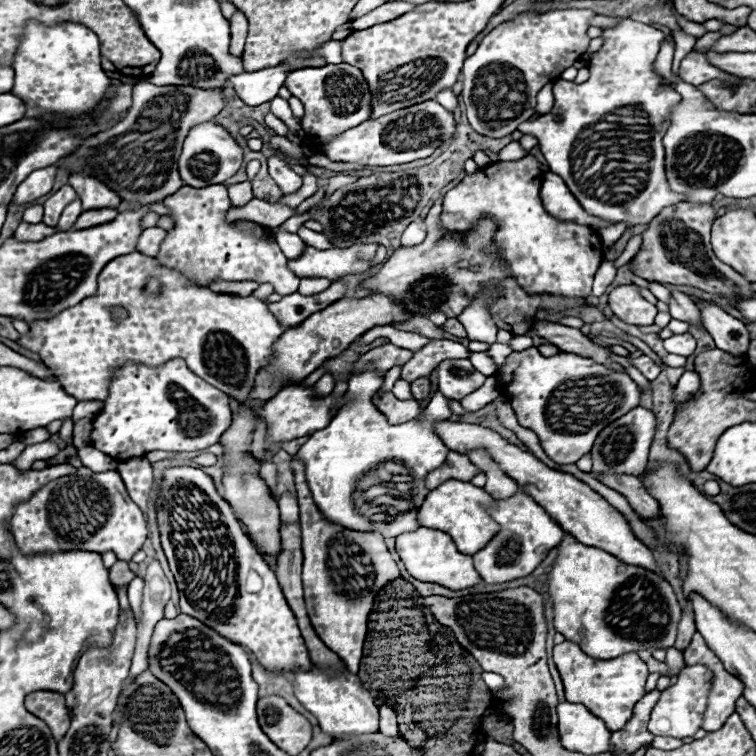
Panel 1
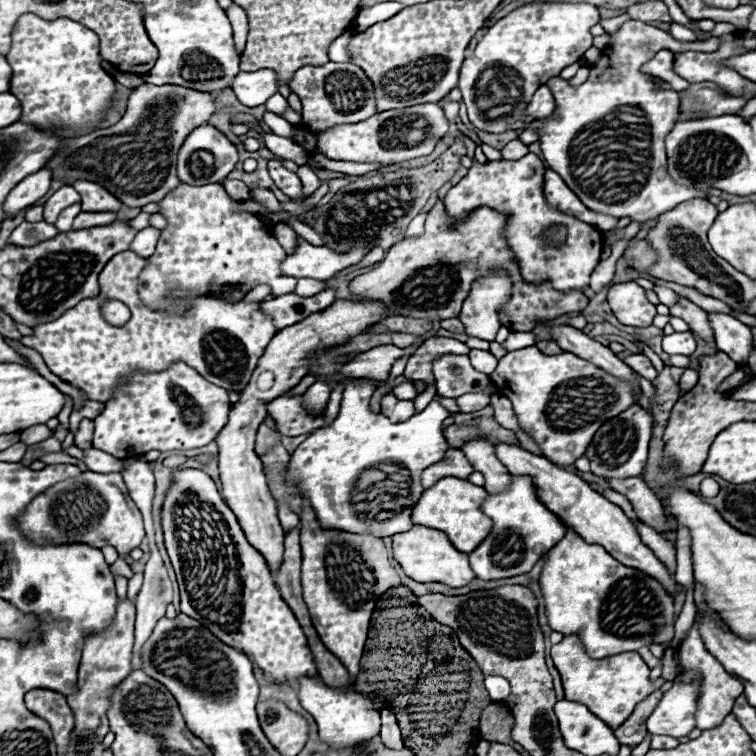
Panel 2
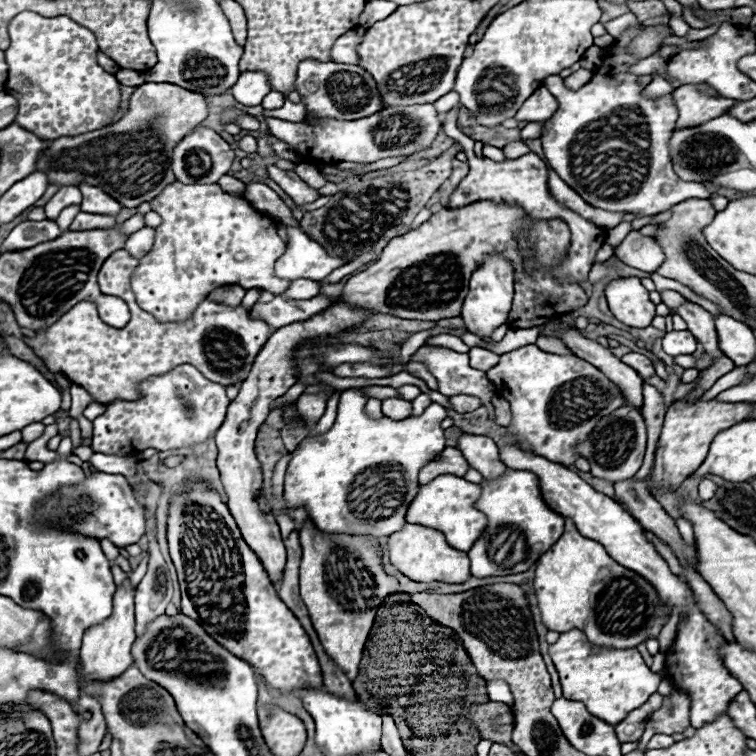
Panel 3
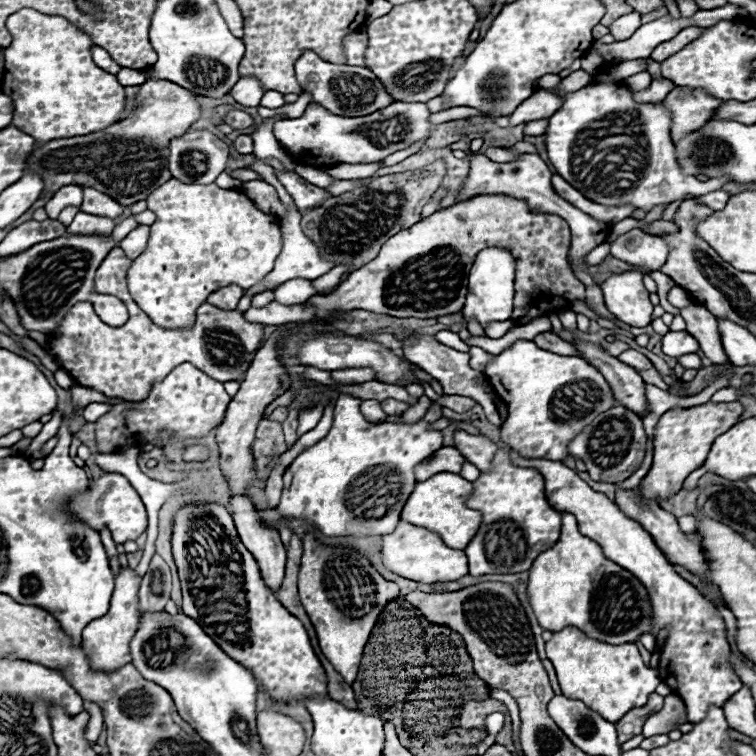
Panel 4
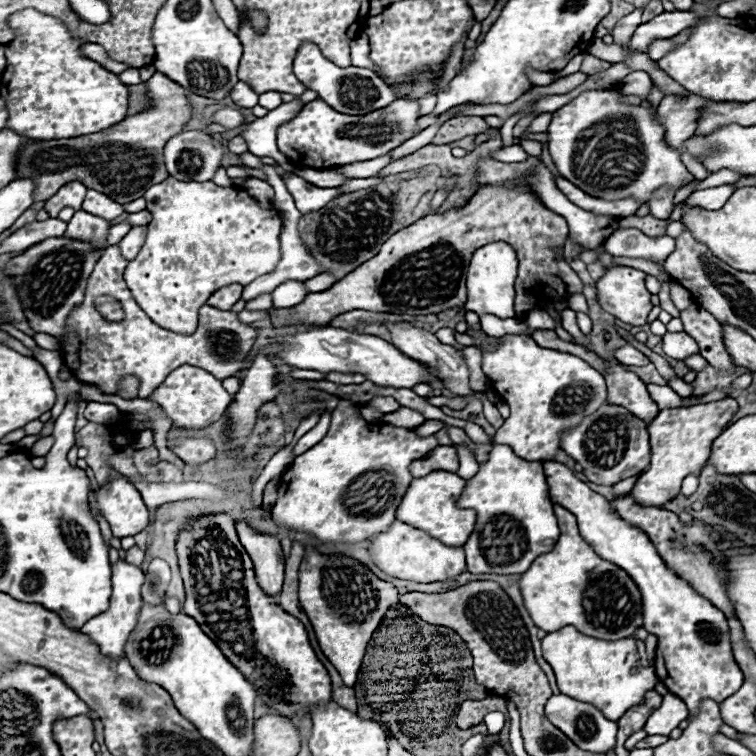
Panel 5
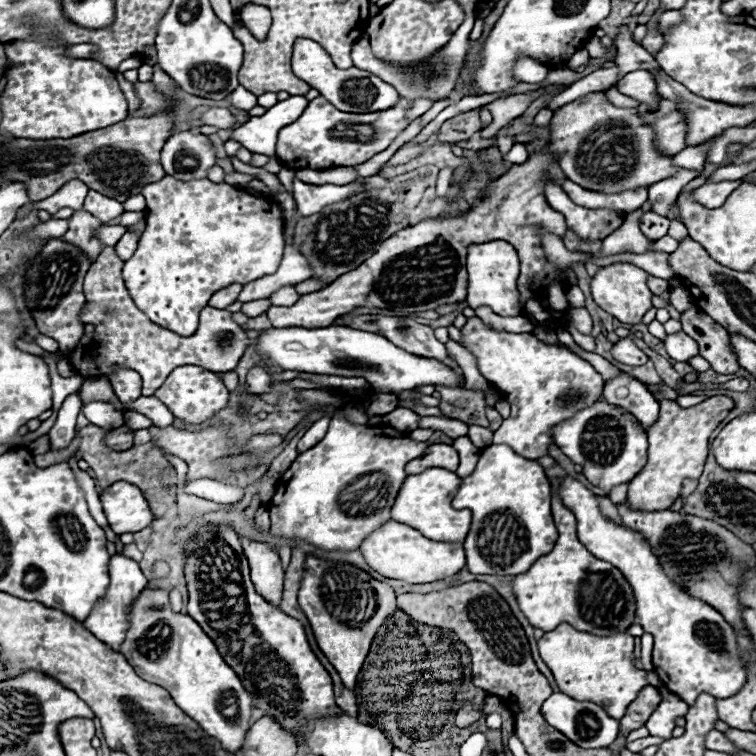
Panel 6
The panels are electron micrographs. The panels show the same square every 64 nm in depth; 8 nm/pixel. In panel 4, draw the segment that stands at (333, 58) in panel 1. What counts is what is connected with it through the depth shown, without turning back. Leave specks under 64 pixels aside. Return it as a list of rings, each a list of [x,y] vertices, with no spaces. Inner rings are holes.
[[[364,30],[352,32],[344,38],[344,52],[350,66],[364,66],[366,46],[368,46],[368,35]]]

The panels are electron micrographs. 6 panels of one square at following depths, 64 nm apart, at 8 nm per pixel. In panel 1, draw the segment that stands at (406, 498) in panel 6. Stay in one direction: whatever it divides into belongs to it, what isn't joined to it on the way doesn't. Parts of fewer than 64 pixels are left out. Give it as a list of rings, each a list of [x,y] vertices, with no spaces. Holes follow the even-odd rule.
[[[446,480],[438,488],[430,490],[424,498],[422,506],[418,508],[418,522],[420,526],[442,530],[452,536],[454,544],[462,554],[476,554],[480,548],[484,548],[492,536],[500,530],[500,526],[488,516],[488,506],[492,504],[492,496],[484,492],[484,488],[478,488],[470,482],[462,480]]]

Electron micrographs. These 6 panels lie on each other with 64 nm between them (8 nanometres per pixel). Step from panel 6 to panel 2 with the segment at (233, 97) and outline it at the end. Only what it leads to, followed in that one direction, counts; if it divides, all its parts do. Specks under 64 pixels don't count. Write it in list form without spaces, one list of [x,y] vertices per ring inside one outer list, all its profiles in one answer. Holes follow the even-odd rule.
[[[268,68],[256,72],[240,72],[232,84],[232,90],[244,106],[260,106],[278,90],[276,74]]]

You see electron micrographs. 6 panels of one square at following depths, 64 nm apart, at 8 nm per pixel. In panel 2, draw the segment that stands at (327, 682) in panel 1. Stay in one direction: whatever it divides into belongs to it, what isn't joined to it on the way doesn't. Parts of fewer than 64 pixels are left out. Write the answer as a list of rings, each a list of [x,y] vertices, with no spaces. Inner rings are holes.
[[[302,676],[298,678],[298,700],[304,710],[308,710],[316,724],[318,724],[318,736],[322,742],[326,742],[330,748],[340,750],[340,748],[356,748],[356,744],[364,744],[370,738],[378,736],[380,732],[380,712],[372,708],[372,702],[356,692],[354,688],[350,690],[334,690],[326,686],[320,678],[308,678]]]

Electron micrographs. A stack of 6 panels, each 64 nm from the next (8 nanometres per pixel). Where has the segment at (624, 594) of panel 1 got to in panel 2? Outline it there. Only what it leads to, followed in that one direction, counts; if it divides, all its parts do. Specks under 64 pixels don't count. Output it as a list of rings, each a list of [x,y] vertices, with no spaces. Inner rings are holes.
[[[572,528],[544,556],[538,584],[550,628],[578,634],[592,658],[632,652],[652,642],[670,642],[674,636],[672,598],[666,590],[644,572],[616,562],[604,548],[584,542]]]

